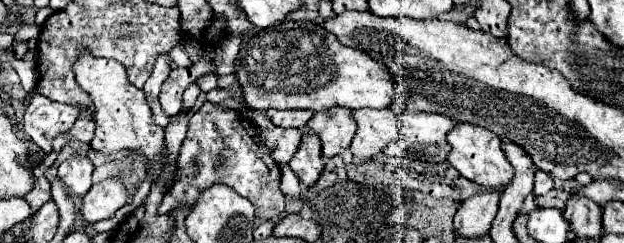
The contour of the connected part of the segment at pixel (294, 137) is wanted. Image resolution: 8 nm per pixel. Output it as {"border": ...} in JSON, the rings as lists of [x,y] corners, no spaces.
{"border":[[[253,112],[253,116],[249,116],[249,118],[253,122],[255,136],[267,148],[271,148],[271,158],[277,164],[287,164],[291,160],[293,152],[297,152],[297,144],[301,142],[301,130],[275,126],[273,122],[267,120],[267,116],[263,112]]]}

